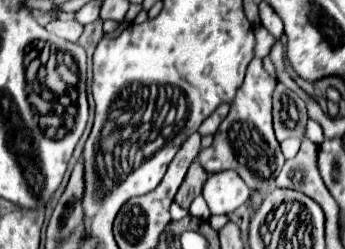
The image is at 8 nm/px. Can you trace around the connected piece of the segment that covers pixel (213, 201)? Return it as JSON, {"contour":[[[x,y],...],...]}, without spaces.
{"contour":[[[226,170],[210,174],[202,194],[212,214],[230,214],[250,198],[250,188],[234,170]]]}

